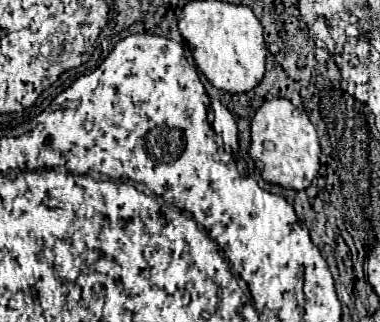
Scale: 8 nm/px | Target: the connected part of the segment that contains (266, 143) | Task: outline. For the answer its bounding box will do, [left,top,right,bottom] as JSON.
[249,98,319,190]

